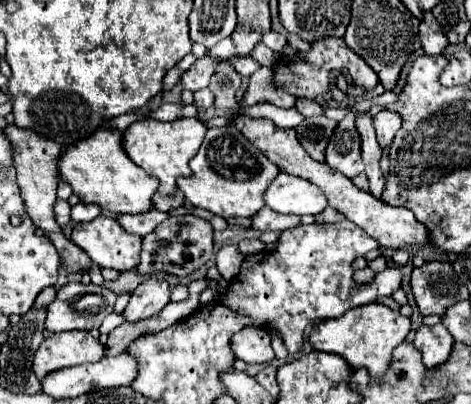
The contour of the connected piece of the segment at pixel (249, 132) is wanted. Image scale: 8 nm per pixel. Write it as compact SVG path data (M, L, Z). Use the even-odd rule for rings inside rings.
M234 115L230 119L230 123L234 127L238 127L240 133L246 135L254 143L254 147L258 147L280 171L298 175L298 177L314 183L316 187L320 187L328 199L328 205L334 207L336 211L340 211L346 219L356 223L360 229L364 229L370 237L378 239L382 249L400 249L408 243L428 243L426 227L422 227L422 223L418 223L418 219L414 219L414 213L410 209L392 207L392 205L384 203L382 199L358 189L346 175L342 175L334 169L328 169L326 163L314 161L304 151L304 147L298 143L294 129L280 129L270 119L252 119L246 115Z

